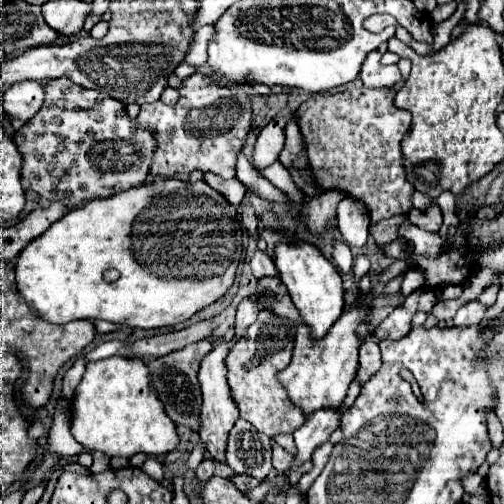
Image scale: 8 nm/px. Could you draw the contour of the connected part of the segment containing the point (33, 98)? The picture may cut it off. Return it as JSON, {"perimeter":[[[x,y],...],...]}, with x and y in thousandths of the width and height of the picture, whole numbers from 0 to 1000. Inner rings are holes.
{"perimeter":[[[38,161],[6,185],[6,212],[26,236],[58,240],[81,216],[81,204],[85,173],[77,161]]]}

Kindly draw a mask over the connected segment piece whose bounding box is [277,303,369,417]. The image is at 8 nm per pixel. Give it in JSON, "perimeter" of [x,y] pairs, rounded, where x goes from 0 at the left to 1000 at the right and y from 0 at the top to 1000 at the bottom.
{"perimeter":[[[704,601],[669,641],[661,645],[661,657],[637,673],[637,681],[613,681],[613,657],[605,657],[601,641],[589,641],[589,665],[585,665],[585,688],[573,728],[550,740],[554,760],[565,768],[573,796],[601,815],[601,823],[617,823],[633,812],[669,812],[692,772],[692,760],[700,756],[708,740],[708,696],[716,677],[704,665],[708,645],[716,633],[732,621],[732,609],[720,601]]]}

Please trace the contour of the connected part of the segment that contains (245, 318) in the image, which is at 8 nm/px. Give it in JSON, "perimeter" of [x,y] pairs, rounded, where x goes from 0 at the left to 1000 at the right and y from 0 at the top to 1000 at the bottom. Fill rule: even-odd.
{"perimeter":[[[494,585],[490,593],[482,593],[470,609],[470,633],[466,633],[466,677],[486,669],[486,657],[494,645],[502,645],[510,637],[514,625],[514,609],[510,601],[502,601],[502,585]]]}

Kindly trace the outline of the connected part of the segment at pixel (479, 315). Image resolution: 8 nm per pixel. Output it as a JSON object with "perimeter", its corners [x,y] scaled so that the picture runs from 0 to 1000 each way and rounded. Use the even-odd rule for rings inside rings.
{"perimeter":[[[931,597],[927,605],[919,605],[903,633],[895,637],[903,649],[935,649],[935,645],[946,645],[962,625],[962,609],[950,601],[950,597]]]}

